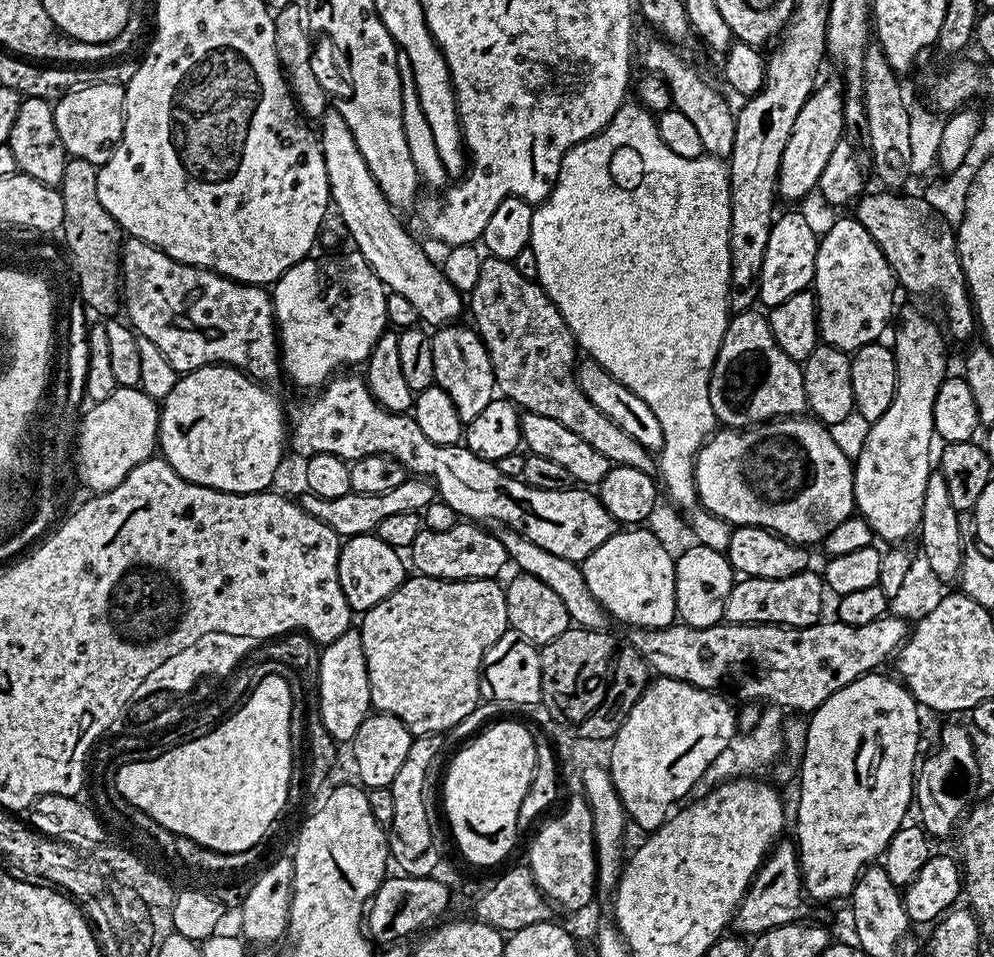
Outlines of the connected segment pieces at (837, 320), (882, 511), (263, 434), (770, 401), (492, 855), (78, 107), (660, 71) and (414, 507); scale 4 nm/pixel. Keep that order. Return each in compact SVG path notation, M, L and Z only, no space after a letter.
M851 215L836 220L819 237L816 246L816 279L814 295L816 297L816 321L820 331L820 340L838 350L855 354L862 346L877 343L888 328L888 319L892 316L892 299L898 293L896 275L886 262L878 242Z
M908 312L900 320L900 329L896 332L894 355L896 358L896 389L890 406L882 418L867 425L868 433L864 436L864 445L860 453L854 456L852 481L854 482L855 511L862 516L877 537L888 542L904 542L908 535L915 533L922 518L922 498L926 498L926 482L934 471L934 452L932 440L937 439L934 426L934 398L949 375L948 344L946 332L928 316L920 312Z
M203 364L192 372L183 373L174 390L170 390L159 405L159 455L178 475L198 486L234 494L269 491L280 468L284 448L286 452L286 412L280 409L275 394L268 388L271 387L226 364Z
M756 311L737 312L729 319L726 334L722 338L722 346L718 350L710 374L708 383L710 406L714 410L717 421L725 428L743 430L757 422L775 420L781 416L799 416L808 406L806 390L802 382L803 367L797 361L791 360L777 346L767 315L763 311L760 311L761 313Z
M516 720L494 723L489 723L483 731L467 741L469 744L453 758L444 776L444 812L448 815L448 824L452 827L452 836L461 854L472 864L496 864L507 858L518 835L518 806L522 806L522 798L526 798L530 790L536 769L536 736L533 729L527 723L519 724Z
M103 80L100 84L85 84L81 87L75 88L70 94L66 94L60 100L55 101L54 104L54 126L58 126L58 138L62 138L62 146L64 151L68 153L69 157L74 160L85 160L97 166L105 164L110 158L110 154L116 149L116 144L122 138L122 130L124 129L124 85L111 84Z
M656 38L653 44L644 52L644 64L649 68L649 73L655 74L663 79L668 85L668 92L672 96L672 107L676 108L698 129L704 143L707 155L713 158L731 157L734 146L734 130L736 129L736 112L728 105L728 100L699 72L691 68L683 60L681 53L673 48L671 44Z
M409 475L400 485L394 486L394 490L385 490L382 494L351 491L342 494L342 498L318 498L318 494L305 491L303 495L304 497L299 497L298 503L306 510L306 514L318 518L318 522L326 522L330 530L334 530L342 538L347 538L375 533L376 527L393 514L423 513L425 506L437 499L438 493L436 485L428 477Z

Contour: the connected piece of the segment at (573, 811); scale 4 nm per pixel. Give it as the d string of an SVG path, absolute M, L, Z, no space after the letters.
M576 794L553 820L547 820L535 829L536 837L528 848L526 866L534 874L534 882L543 896L547 896L553 905L561 904L566 911L576 912L586 907L592 895L598 892L596 843L590 806L583 795Z

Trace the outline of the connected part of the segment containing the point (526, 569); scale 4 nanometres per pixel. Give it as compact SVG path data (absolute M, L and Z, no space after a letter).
M503 526L495 529L498 542L506 546L506 554L513 565L517 564L519 571L526 576L538 578L538 582L546 582L554 594L558 594L558 599L562 601L562 606L566 606L566 614L569 621L575 627L589 628L590 630L605 631L609 627L610 617L605 612L603 606L598 603L590 594L586 586L583 567L577 561L558 558L558 554L550 554L550 550L542 550L542 546L534 546L530 538L522 538L513 528Z

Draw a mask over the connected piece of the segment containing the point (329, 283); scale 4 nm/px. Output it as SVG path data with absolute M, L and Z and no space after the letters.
M355 250L349 256L324 254L317 260L305 258L283 272L271 285L272 314L278 325L278 347L283 371L300 388L316 390L333 379L347 364L363 365L372 352L374 342L389 327L387 318L388 292L372 267Z

